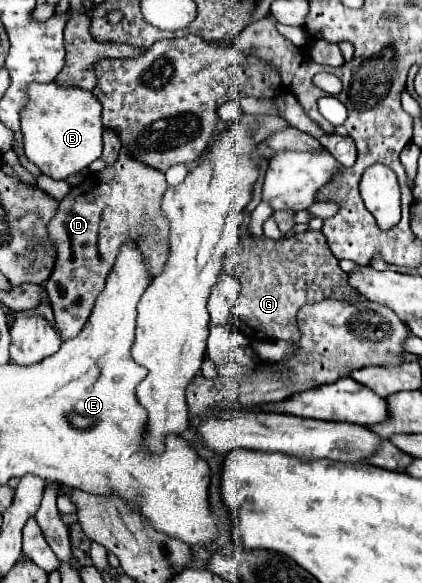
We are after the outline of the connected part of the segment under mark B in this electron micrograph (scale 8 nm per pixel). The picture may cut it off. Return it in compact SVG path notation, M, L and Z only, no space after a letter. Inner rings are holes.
M32 84L28 108L22 112L22 134L26 158L52 180L66 180L80 174L102 154L100 102L92 92L80 88L60 88L56 84Z

